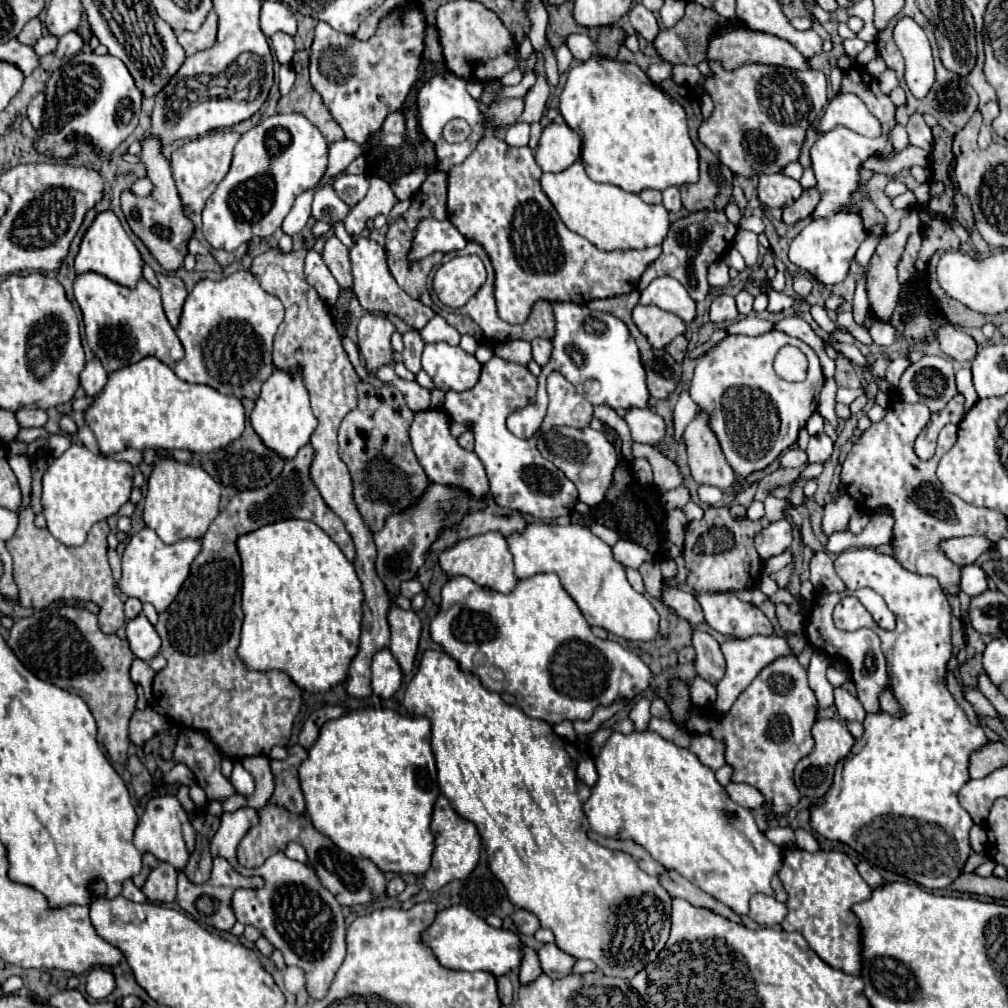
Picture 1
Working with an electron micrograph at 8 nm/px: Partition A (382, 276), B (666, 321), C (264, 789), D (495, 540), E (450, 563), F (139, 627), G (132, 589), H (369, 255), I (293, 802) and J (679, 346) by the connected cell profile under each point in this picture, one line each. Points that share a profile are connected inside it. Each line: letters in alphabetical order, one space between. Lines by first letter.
A H
B
C
D E
F
G
I
J

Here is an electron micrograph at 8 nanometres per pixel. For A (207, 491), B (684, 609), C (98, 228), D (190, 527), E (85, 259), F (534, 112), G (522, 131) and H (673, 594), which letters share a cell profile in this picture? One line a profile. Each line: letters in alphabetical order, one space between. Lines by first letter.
A D
B H
C E
F
G

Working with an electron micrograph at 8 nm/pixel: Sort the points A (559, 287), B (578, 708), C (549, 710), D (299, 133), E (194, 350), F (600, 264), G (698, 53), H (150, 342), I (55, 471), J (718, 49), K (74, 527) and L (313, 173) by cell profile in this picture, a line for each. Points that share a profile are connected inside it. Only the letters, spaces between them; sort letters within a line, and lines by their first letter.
A F
B C
D L
E
G
H
I K
J

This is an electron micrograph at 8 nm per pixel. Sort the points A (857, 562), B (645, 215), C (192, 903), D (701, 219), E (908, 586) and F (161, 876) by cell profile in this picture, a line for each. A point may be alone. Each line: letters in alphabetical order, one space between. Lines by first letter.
A E
B
C
D
F

